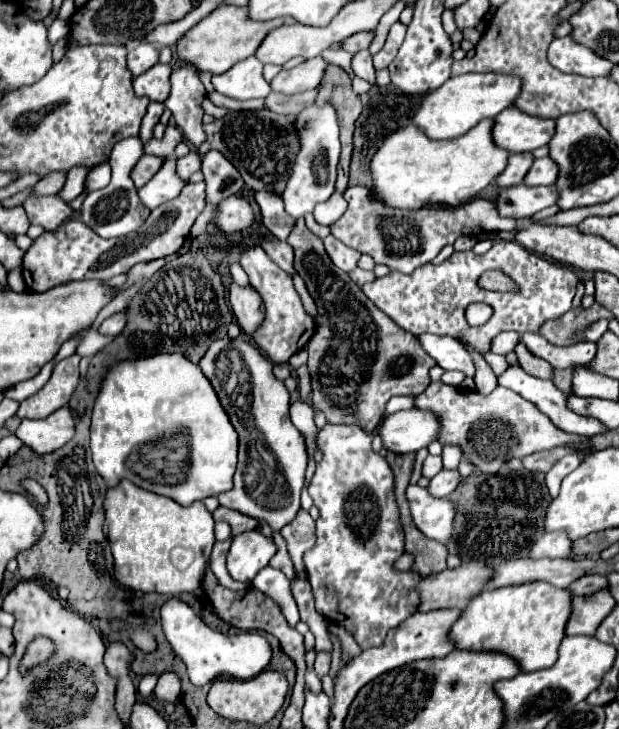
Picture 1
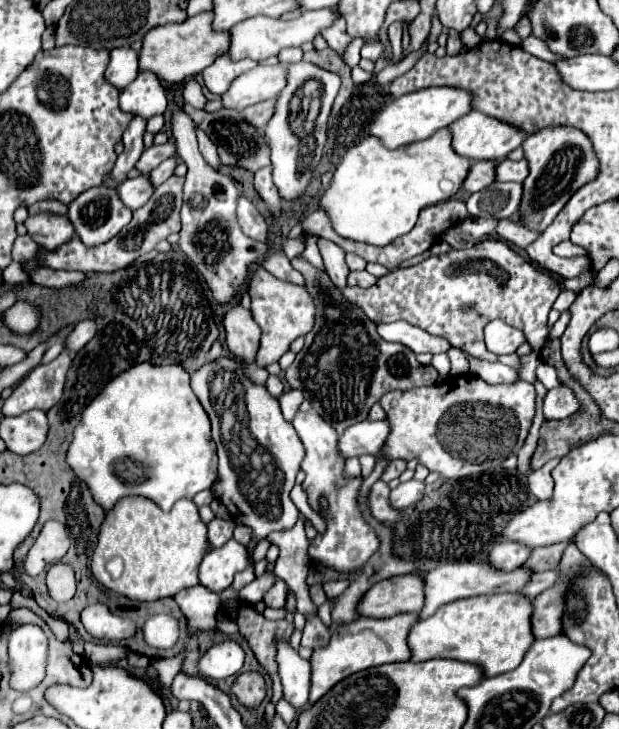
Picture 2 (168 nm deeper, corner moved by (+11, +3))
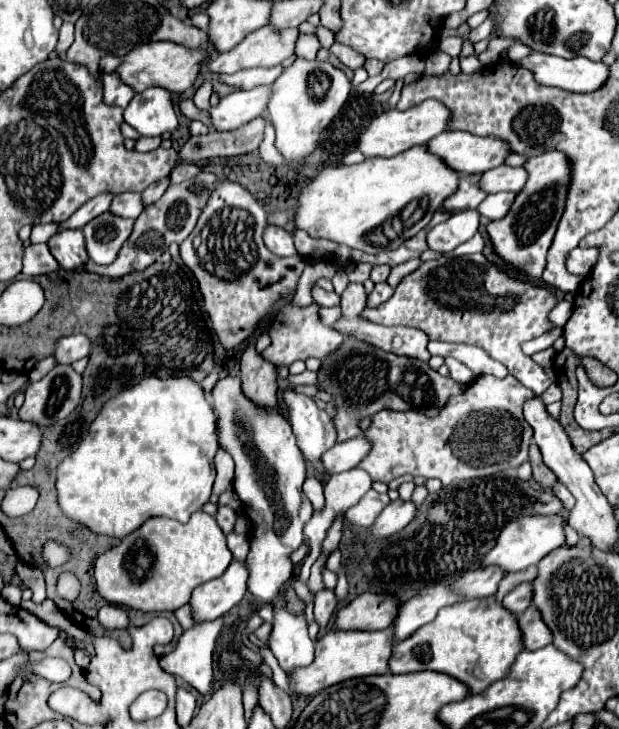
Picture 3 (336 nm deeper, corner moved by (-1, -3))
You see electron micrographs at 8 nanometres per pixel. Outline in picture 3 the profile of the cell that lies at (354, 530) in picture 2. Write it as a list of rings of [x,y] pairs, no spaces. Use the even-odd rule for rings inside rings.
[[[286,388],[282,400],[288,408],[288,422],[298,438],[306,462],[320,464],[320,456],[336,444],[334,422],[314,404],[312,398],[298,394],[294,388]]]

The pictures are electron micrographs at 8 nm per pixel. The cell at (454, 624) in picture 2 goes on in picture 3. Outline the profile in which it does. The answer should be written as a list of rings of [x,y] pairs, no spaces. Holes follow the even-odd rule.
[[[494,596],[462,600],[448,608],[442,608],[430,624],[418,628],[406,640],[394,644],[392,656],[388,660],[388,670],[392,674],[420,672],[420,670],[436,670],[448,674],[462,684],[468,686],[470,694],[476,694],[494,680],[504,678],[510,672],[512,662],[522,650],[520,628],[516,624],[516,616],[496,604]],[[472,658],[472,670],[470,670]]]

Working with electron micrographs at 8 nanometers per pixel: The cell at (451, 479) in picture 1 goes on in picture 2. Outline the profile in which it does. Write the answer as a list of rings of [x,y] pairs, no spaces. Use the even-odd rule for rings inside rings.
[[[414,480],[404,482],[392,490],[392,494],[390,494],[392,506],[394,508],[408,508],[408,506],[420,502],[420,498],[424,496],[424,490],[426,490],[426,482],[414,482]]]

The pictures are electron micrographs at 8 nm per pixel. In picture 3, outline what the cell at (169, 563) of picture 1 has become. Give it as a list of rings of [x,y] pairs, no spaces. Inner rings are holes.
[[[198,510],[186,524],[170,518],[150,518],[116,548],[98,556],[94,564],[94,580],[98,594],[110,604],[142,612],[172,612],[188,604],[192,588],[222,576],[230,562],[232,552],[226,546],[224,532],[214,516]],[[142,540],[154,558],[142,558]]]

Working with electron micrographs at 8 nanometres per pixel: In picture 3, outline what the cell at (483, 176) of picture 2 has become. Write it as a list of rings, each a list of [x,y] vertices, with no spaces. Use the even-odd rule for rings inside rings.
[[[480,174],[462,176],[456,192],[452,196],[448,196],[448,200],[444,200],[442,210],[448,210],[448,212],[470,210],[470,208],[476,210],[478,204],[486,198],[486,194],[480,192],[480,188],[478,188],[478,178],[480,178]]]

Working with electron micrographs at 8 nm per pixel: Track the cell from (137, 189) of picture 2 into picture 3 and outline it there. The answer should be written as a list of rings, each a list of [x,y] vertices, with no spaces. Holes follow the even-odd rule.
[[[124,192],[124,194],[116,194],[112,198],[112,204],[108,210],[120,218],[138,218],[140,212],[144,210],[144,206],[142,206],[140,194]]]

